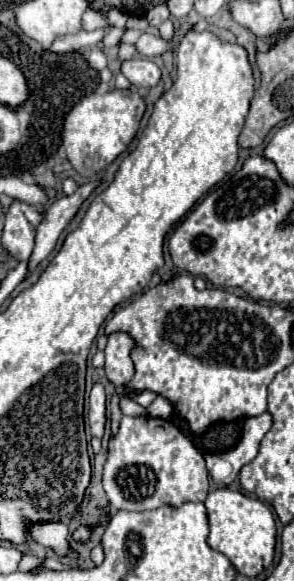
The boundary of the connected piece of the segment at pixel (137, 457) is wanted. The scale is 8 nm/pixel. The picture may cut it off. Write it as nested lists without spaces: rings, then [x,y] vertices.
[[[121,416],[119,430],[109,438],[103,488],[111,508],[155,510],[163,504],[203,502],[209,492],[209,474],[189,436],[171,422],[151,416]]]

